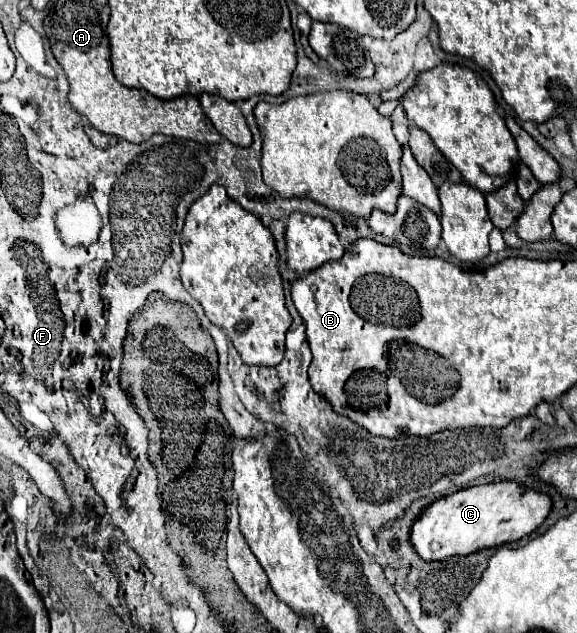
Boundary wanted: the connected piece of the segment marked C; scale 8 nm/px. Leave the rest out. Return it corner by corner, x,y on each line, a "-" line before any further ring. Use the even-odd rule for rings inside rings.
499,481
469,487
431,503
415,521
411,543
427,561
441,561
453,555
469,555
487,547
499,547
531,535
549,515
551,497
545,491
529,489
515,481

